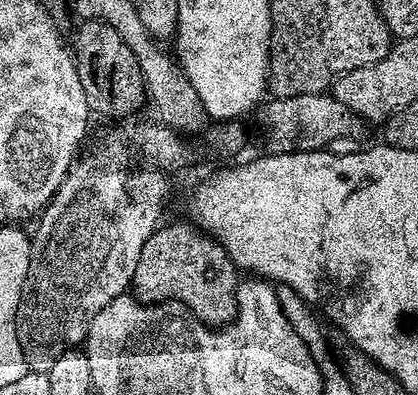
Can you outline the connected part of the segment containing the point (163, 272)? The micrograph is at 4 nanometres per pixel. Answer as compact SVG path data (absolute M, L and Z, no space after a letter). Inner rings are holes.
M189 221L186 222L174 222L171 226L162 224L150 233L144 248L140 248L140 260L136 260L132 294L139 302L179 302L187 306L207 326L221 328L227 322L234 321L238 311L236 292L240 281L240 271L225 248L215 238L202 233Z

